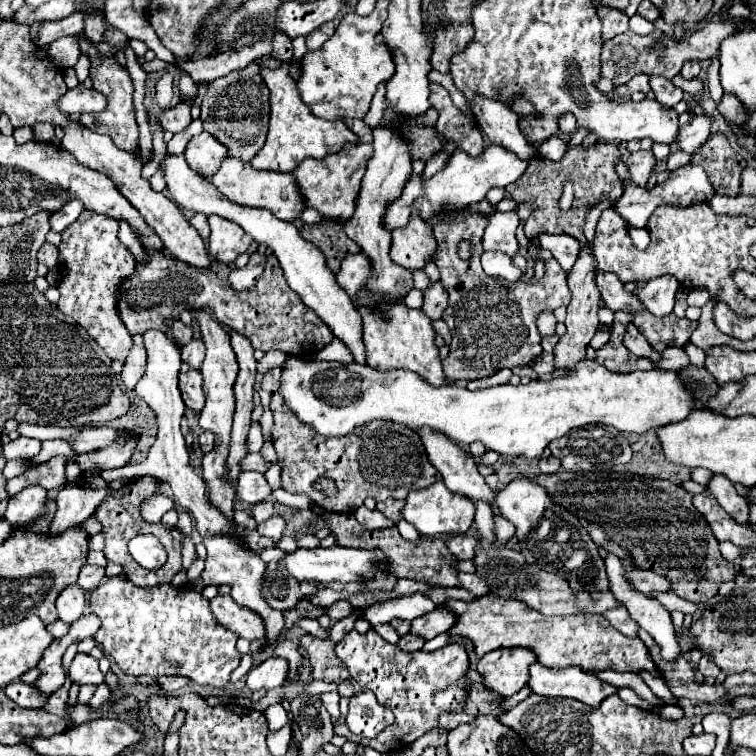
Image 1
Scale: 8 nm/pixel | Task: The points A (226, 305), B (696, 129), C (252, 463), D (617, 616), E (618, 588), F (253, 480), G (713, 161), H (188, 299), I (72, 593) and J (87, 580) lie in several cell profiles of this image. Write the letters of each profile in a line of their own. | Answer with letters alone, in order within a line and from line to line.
A H
B
C
D
E
F
G
I
J

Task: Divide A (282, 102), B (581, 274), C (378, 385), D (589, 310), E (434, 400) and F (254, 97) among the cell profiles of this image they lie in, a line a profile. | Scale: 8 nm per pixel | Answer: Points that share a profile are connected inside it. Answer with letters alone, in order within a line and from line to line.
A
B D
C E
F

